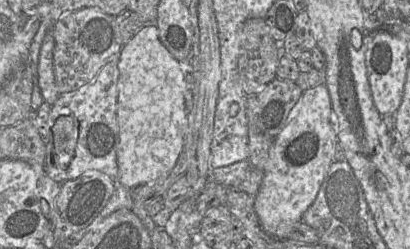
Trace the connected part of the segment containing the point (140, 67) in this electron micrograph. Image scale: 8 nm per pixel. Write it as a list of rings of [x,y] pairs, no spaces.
[[[148,23],[124,44],[118,57],[118,177],[116,183],[132,190],[168,174],[187,138],[185,76],[181,63],[159,38],[155,23]]]

